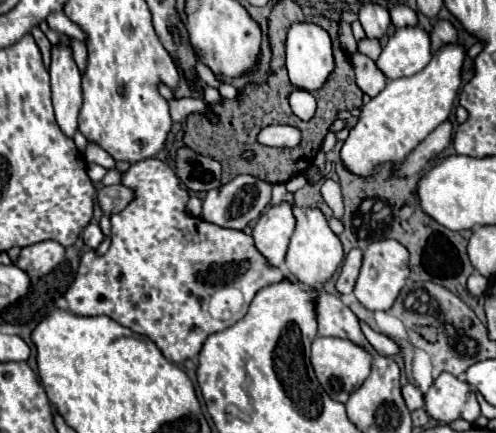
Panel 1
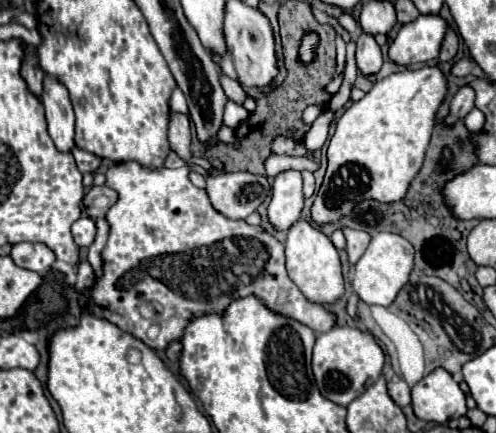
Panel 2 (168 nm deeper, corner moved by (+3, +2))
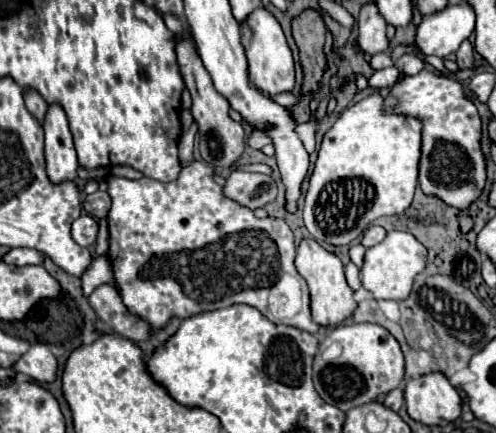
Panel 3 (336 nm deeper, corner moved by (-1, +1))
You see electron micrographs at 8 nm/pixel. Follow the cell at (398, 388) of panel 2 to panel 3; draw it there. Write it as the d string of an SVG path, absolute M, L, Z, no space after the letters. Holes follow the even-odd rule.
M393 389L391 393L387 393L387 397L383 399L383 405L389 407L391 411L399 411L399 407L403 405L403 389Z

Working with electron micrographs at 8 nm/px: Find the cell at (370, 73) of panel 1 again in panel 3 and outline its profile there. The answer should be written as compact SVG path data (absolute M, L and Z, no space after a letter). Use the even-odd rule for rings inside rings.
M367 1L359 13L359 45L365 53L375 55L389 49L389 39L385 35L385 19L379 13L375 1Z

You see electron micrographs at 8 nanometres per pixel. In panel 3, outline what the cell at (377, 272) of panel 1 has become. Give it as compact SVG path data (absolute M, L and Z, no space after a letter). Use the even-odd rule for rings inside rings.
M389 231L387 237L369 247L365 253L365 263L361 267L361 283L365 289L373 293L375 299L407 299L411 293L415 275L425 269L427 263L427 249L407 231Z

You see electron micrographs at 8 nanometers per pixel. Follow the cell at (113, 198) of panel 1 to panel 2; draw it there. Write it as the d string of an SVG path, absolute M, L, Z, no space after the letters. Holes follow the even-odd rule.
M93 186L85 198L83 198L83 204L85 204L85 210L91 218L103 218L107 214L107 210L117 202L119 194L109 188L109 186Z

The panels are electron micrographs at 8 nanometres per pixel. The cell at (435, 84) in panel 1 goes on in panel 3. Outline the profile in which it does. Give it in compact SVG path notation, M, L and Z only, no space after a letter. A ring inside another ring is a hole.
M371 93L369 97L357 101L353 107L341 113L335 125L323 135L321 147L317 151L315 169L309 179L309 189L305 195L303 221L307 231L317 243L335 247L349 245L375 219L403 213L411 205L417 187L419 133L421 125L413 117L383 113L383 97L379 93Z

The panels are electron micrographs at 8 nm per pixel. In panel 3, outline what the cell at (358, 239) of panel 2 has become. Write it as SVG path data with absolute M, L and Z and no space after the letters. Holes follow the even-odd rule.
M371 225L371 227L363 233L361 245L363 245L363 247L373 247L373 245L377 245L379 241L383 241L385 235L387 235L387 231L385 231L383 227L379 227L379 225Z

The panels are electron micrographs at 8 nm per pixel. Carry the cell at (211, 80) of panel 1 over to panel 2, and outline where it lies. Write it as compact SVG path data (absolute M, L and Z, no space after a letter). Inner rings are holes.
M223 74L223 76L219 78L219 82L223 84L223 90L225 90L225 94L227 94L229 100L233 100L233 102L237 102L237 104L243 104L245 92L243 92L243 88L241 88L241 84L239 84L237 80L231 80L229 76Z

